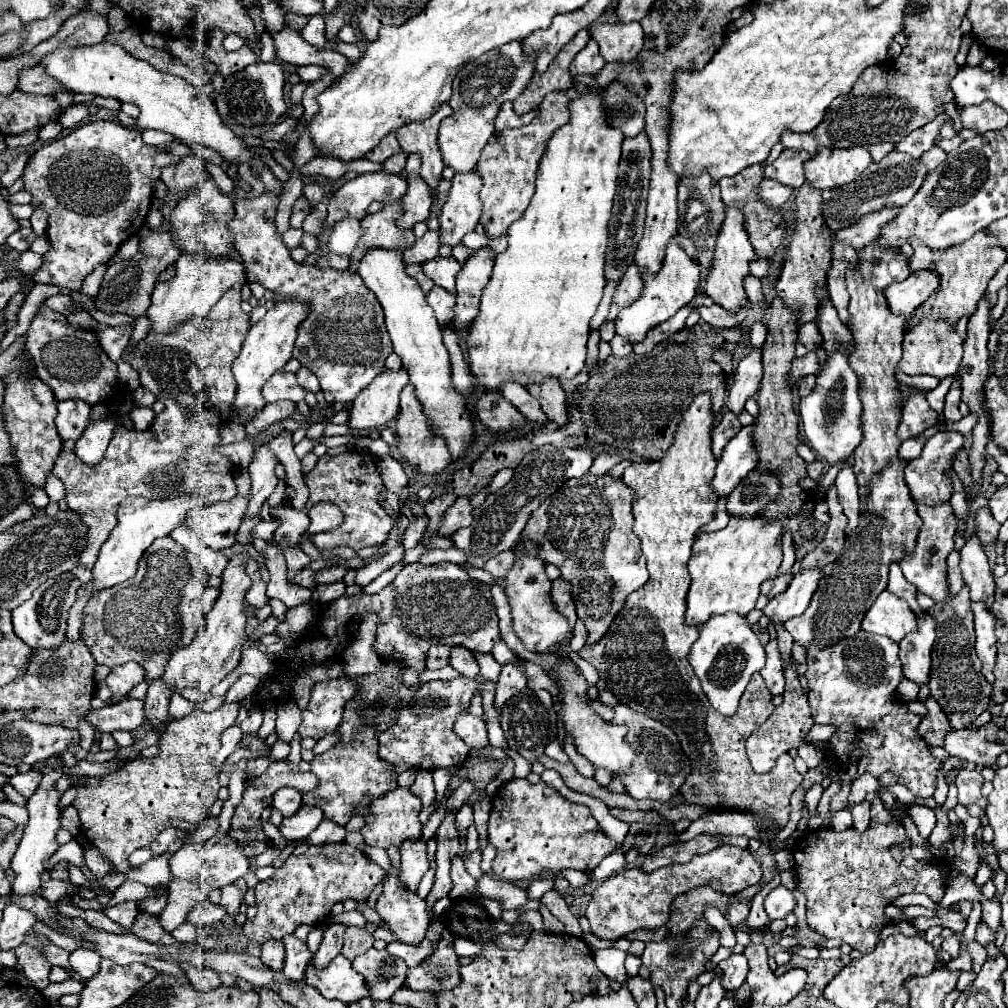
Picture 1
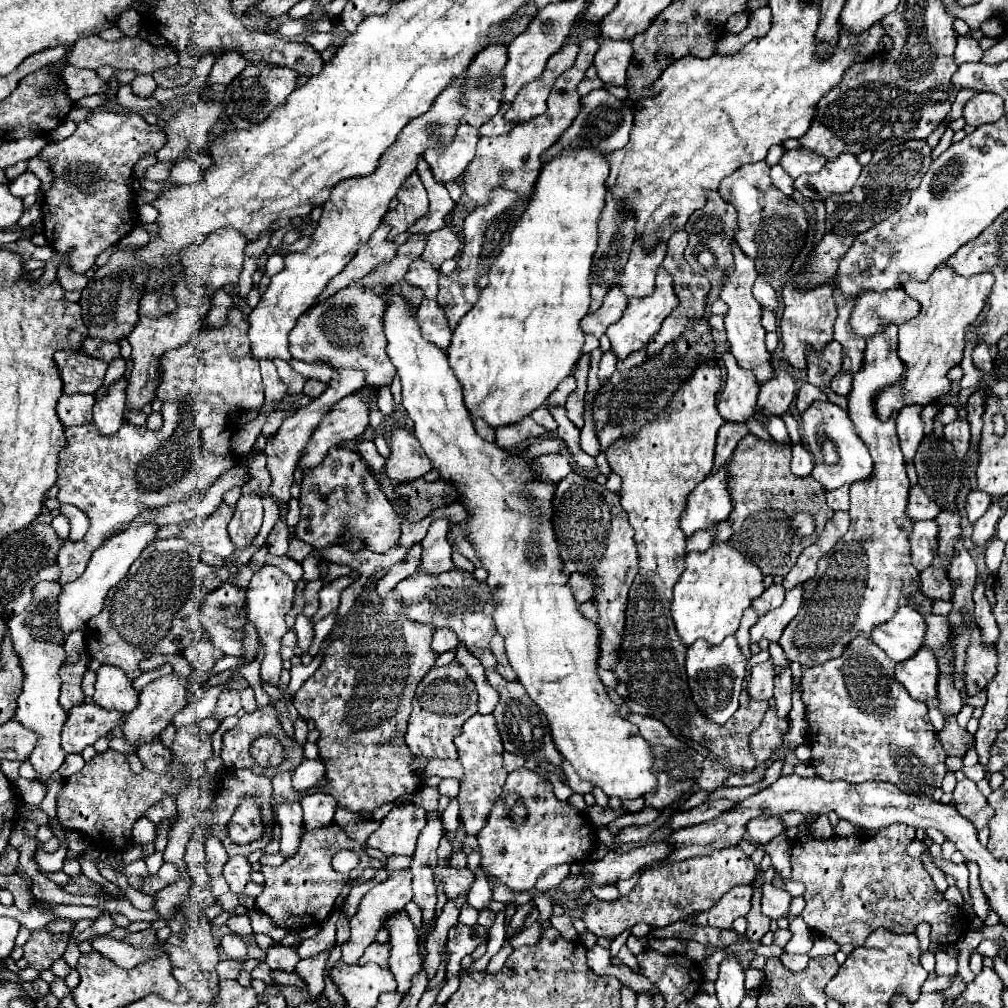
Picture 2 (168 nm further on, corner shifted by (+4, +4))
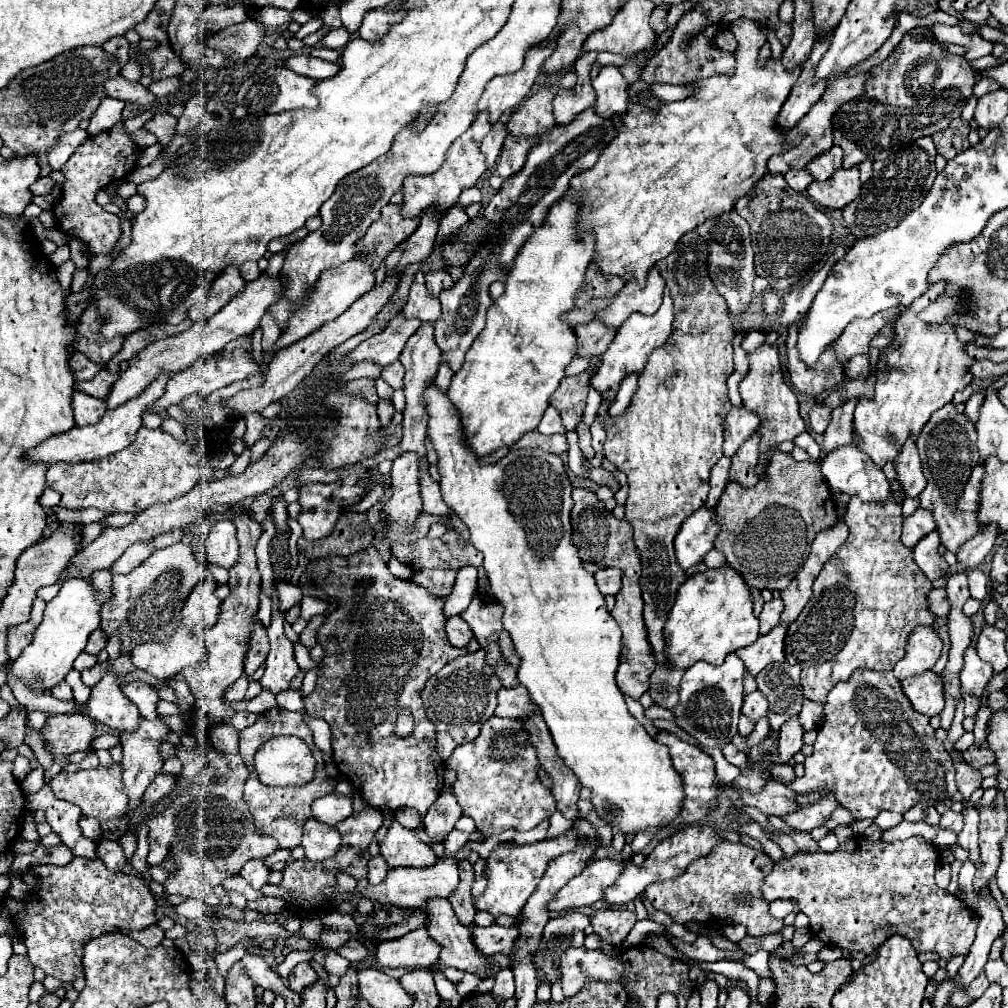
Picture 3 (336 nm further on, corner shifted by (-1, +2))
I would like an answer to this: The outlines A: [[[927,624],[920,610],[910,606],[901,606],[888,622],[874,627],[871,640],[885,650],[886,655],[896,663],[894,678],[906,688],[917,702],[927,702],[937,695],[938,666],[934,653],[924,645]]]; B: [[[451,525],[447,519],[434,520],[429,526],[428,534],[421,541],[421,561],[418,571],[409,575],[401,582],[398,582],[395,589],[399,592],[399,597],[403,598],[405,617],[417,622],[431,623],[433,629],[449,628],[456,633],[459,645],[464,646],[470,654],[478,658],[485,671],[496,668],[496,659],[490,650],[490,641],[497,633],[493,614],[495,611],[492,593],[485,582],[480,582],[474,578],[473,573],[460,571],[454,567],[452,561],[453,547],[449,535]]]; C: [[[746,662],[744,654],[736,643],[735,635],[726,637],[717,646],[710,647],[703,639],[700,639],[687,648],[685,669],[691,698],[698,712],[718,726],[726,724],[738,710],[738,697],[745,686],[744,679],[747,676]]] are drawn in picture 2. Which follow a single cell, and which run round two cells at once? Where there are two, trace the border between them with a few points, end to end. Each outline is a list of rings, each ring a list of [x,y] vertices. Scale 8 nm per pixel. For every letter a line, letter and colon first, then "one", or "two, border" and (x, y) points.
A: two, border (923, 644), (911, 657), (897, 663)
B: two, border (453, 567), (447, 571), (435, 574), (418, 571)
C: one

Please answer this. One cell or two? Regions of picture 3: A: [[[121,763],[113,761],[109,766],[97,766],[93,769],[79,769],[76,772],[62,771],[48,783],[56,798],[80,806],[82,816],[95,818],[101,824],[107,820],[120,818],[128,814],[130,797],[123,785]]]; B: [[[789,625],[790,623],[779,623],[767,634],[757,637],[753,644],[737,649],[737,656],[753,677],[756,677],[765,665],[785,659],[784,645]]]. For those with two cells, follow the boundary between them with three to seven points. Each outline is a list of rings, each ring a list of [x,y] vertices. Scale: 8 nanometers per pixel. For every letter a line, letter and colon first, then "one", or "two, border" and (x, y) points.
A: one
B: one

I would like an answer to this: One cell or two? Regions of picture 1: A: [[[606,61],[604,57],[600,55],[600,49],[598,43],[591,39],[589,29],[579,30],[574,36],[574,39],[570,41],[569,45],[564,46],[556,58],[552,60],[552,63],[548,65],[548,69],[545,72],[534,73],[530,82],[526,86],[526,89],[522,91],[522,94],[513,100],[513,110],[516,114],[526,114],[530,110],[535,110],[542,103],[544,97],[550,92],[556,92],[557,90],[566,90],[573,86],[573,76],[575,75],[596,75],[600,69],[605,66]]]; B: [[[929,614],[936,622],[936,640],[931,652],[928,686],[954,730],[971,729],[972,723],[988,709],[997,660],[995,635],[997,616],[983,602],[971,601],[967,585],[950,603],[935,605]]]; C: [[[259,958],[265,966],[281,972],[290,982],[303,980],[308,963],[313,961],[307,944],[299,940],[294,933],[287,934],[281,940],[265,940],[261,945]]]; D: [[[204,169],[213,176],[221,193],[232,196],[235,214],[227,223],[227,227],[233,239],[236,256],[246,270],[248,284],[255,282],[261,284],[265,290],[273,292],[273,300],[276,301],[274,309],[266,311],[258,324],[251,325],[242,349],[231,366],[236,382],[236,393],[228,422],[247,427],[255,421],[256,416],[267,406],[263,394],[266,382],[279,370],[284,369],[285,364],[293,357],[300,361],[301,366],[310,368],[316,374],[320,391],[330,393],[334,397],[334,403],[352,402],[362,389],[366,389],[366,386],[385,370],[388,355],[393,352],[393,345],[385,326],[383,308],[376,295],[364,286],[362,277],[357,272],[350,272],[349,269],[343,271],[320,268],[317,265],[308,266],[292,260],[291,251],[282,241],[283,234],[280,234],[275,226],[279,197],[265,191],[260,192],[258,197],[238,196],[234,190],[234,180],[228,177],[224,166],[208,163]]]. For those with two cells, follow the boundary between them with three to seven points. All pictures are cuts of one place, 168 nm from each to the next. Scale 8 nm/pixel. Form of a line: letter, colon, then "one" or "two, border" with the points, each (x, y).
A: two, border (590, 38), (569, 64), (568, 71), (573, 75)
B: two, border (971, 601), (973, 648), (980, 661), (981, 674), (991, 683)
C: two, border (281, 940), (284, 949), (281, 971)
D: two, border (276, 301), (296, 299), (306, 307), (307, 313), (297, 325), (291, 352), (293, 356)

